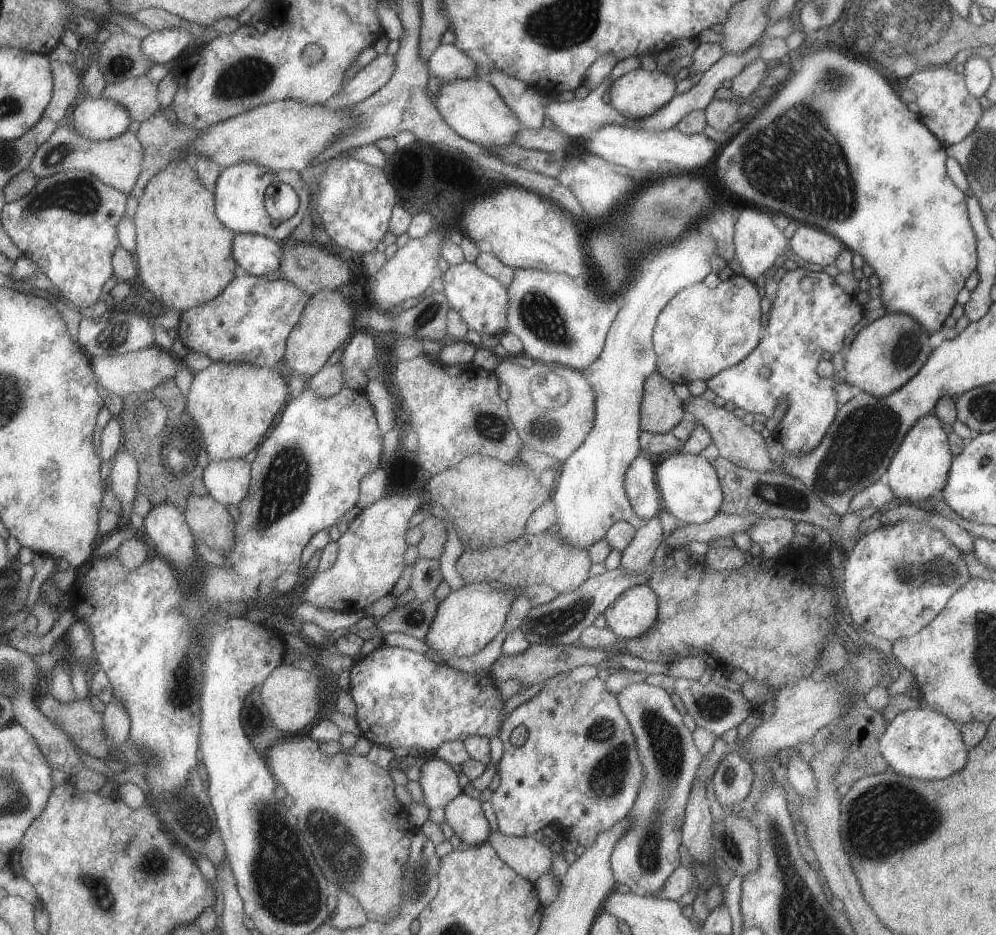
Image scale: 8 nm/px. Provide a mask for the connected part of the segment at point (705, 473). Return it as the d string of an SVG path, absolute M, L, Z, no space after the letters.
M669 453L655 468L655 480L661 507L683 524L703 524L714 518L721 508L723 490L720 488L715 470L711 463L695 454Z

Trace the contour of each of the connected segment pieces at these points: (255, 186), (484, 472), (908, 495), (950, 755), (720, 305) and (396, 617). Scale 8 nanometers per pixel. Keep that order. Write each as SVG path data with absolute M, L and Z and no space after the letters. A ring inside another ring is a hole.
M237 162L233 166L220 170L219 177L215 182L215 189L213 190L214 214L219 222L234 234L251 233L267 236L272 240L282 242L301 223L301 218L303 218L309 203L308 191L309 187L303 182L297 171L271 171L263 168L263 166L251 164L251 162ZM275 181L287 184L297 190L299 209L287 221L273 221L264 208L263 198L265 188Z
M479 454L468 455L459 464L433 475L427 482L427 494L451 518L465 550L485 550L521 538L531 512L552 496L524 463L505 464Z
M932 413L923 414L903 436L884 475L884 480L893 492L895 503L916 504L929 496L939 495L944 490L951 460L953 456L948 436L943 432L939 418Z
M924 705L899 712L891 723L887 723L878 748L890 770L918 780L942 780L959 772L967 762L968 749L961 739L959 726Z
M740 275L730 276L715 288L708 288L702 282L697 282L679 290L659 312L653 328L652 346L657 360L656 372L672 385L687 385L694 380L707 381L715 374L738 364L751 353L760 340L760 316L760 298L756 286Z
M431 594L427 600L413 599L403 606L393 608L388 614L377 619L375 626L383 636L398 632L417 638L417 640L425 639L435 618L438 604L434 594Z

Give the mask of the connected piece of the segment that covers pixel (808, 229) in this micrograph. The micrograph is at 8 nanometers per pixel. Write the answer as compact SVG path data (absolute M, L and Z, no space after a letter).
M800 224L789 240L790 248L806 263L826 267L835 263L842 245L835 236L811 225Z

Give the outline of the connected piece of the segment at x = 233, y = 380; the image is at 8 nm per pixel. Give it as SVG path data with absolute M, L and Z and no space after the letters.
M212 362L204 370L193 374L193 381L186 396L185 414L191 418L193 426L199 432L199 438L203 442L203 450L209 461L233 460L233 458L245 458L252 454L258 447L263 434L273 424L275 414L288 402L289 388L281 372L275 367L255 366L247 363L223 363Z

